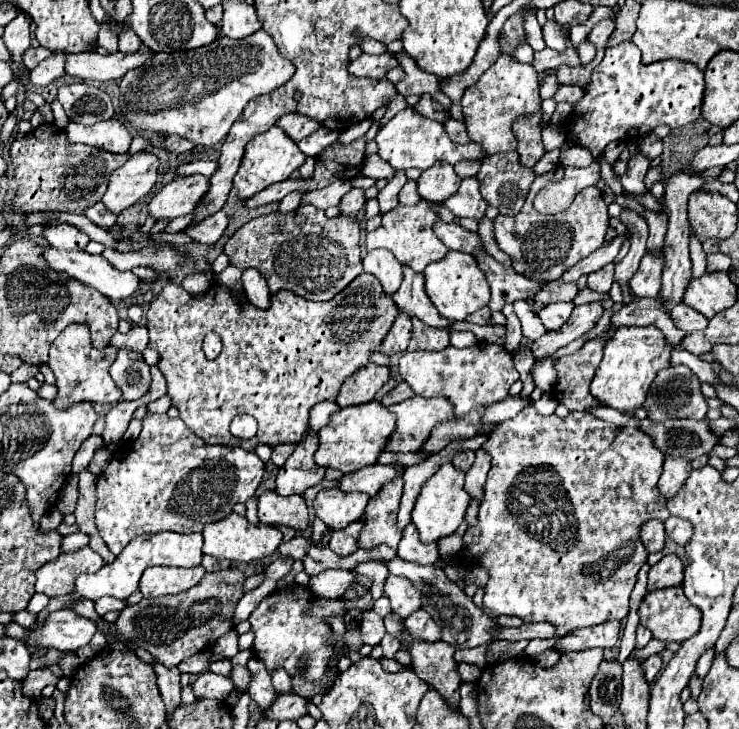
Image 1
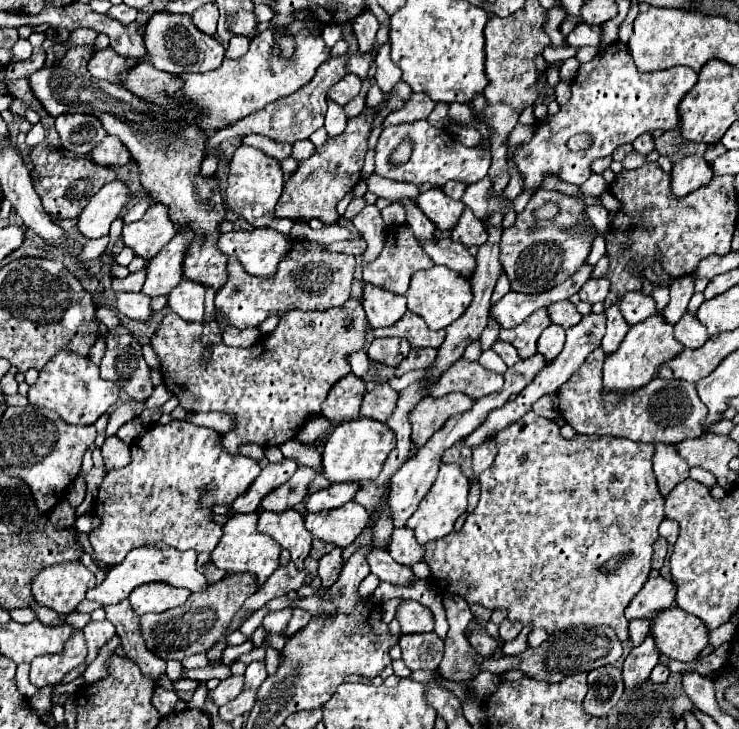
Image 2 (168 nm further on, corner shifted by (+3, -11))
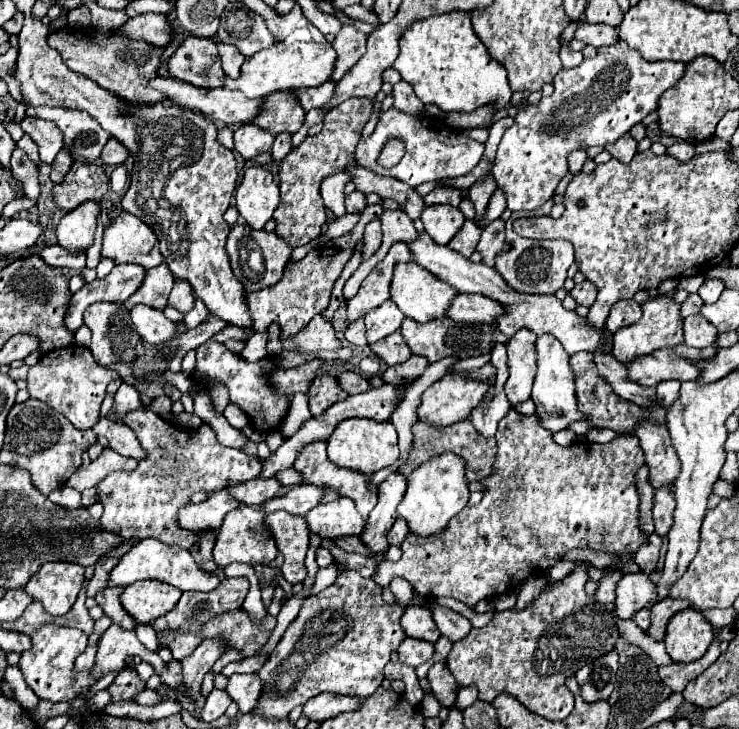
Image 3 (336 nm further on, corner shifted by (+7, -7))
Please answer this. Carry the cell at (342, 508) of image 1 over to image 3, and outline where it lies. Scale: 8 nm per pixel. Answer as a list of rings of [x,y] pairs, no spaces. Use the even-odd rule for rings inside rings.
[[[339,497],[333,503],[317,505],[305,515],[309,529],[315,531],[323,539],[359,535],[363,531],[363,517],[355,509],[353,499]]]

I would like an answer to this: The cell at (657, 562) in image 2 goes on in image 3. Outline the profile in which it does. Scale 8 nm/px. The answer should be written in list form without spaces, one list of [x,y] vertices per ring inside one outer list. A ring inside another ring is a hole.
[[[657,533],[649,535],[647,541],[635,551],[633,555],[633,561],[641,567],[643,573],[651,573],[657,565],[657,559],[659,559],[659,549],[661,549],[661,537]]]

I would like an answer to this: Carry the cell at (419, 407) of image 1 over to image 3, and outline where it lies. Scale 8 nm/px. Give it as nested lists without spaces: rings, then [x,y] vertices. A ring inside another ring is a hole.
[[[445,373],[439,381],[435,381],[423,395],[423,403],[419,407],[419,419],[425,421],[425,423],[431,423],[431,425],[437,425],[437,427],[447,427],[451,423],[459,423],[463,419],[469,419],[471,415],[471,409],[479,405],[479,401],[485,397],[487,389],[489,389],[489,383],[483,383],[483,381],[475,381],[475,379],[465,379],[465,377],[471,377],[471,375],[465,375],[465,373]]]

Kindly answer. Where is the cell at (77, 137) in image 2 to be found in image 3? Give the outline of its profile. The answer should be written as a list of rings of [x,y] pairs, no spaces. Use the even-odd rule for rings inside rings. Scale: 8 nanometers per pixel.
[[[27,105],[25,117],[41,117],[53,121],[65,135],[63,143],[75,159],[95,163],[101,157],[101,149],[109,141],[109,133],[87,113],[63,107],[33,107]]]

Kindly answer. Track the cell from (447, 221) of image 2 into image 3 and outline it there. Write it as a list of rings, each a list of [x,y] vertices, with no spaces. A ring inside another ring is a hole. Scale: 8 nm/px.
[[[439,205],[439,207],[425,207],[421,213],[423,227],[427,235],[437,243],[437,245],[447,245],[451,237],[463,227],[465,219],[463,213],[451,205]]]

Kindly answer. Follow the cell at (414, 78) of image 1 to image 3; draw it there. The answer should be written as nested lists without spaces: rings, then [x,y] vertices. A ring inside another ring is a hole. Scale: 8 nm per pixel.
[[[495,191],[493,195],[491,195],[491,199],[489,199],[489,205],[487,205],[487,211],[485,211],[485,215],[483,215],[483,223],[485,225],[489,225],[491,221],[495,221],[495,219],[499,219],[499,215],[505,211],[505,199],[503,199],[503,191]]]

